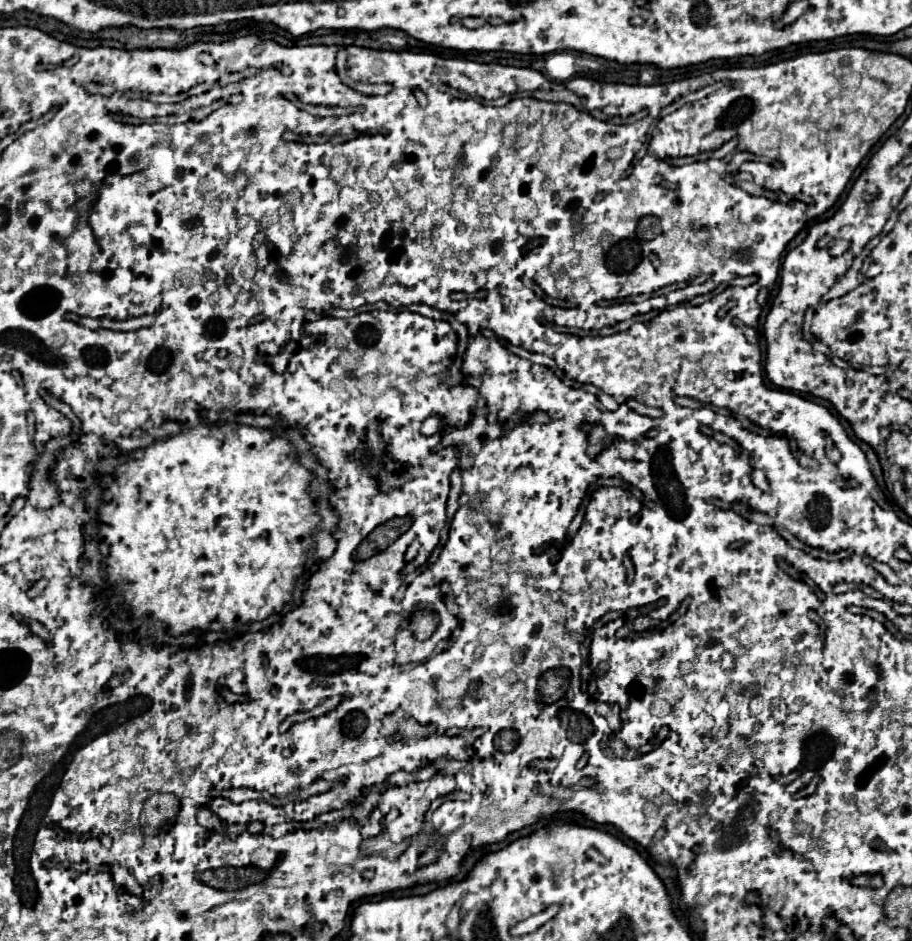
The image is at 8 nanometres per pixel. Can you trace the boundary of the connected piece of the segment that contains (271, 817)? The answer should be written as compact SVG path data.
M245 801L240 804L233 804L230 802L230 811L216 811L214 814L222 816L227 819L227 823L244 823L245 825L260 821L264 826L272 826L284 821L284 817L277 815L277 806L267 804L263 801Z

